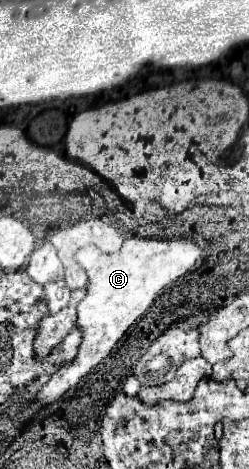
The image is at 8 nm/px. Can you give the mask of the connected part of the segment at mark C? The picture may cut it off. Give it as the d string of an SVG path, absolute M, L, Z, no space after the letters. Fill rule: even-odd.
M132 237L124 241L118 253L102 253L96 247L86 247L82 251L82 265L88 273L88 293L78 305L78 327L84 333L84 341L72 365L58 369L50 381L38 391L36 403L50 405L60 399L70 387L74 387L86 373L90 373L120 341L120 337L132 327L132 323L142 317L156 297L168 285L148 285L148 281L180 279L196 269L202 261L204 249L190 239L156 239L156 237ZM146 281L146 283L142 283Z

